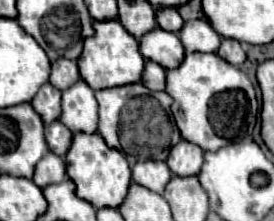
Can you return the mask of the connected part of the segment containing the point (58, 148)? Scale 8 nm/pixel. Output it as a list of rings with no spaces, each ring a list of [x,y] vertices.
[[[56,120],[46,126],[46,142],[56,156],[64,158],[72,144],[72,132],[60,120]]]

